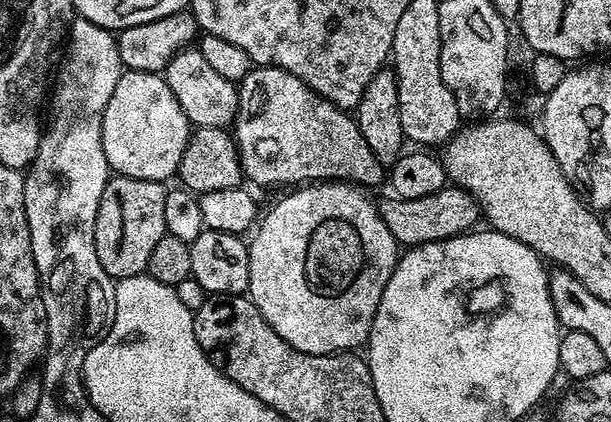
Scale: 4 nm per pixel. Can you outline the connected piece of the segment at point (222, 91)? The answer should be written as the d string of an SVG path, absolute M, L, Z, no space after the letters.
M199 48L181 49L167 65L165 76L169 91L173 91L173 99L181 103L181 111L185 111L192 126L200 129L221 129L234 122L235 112L239 110L239 91L236 82L217 75L217 71L213 71L213 66L201 56Z

